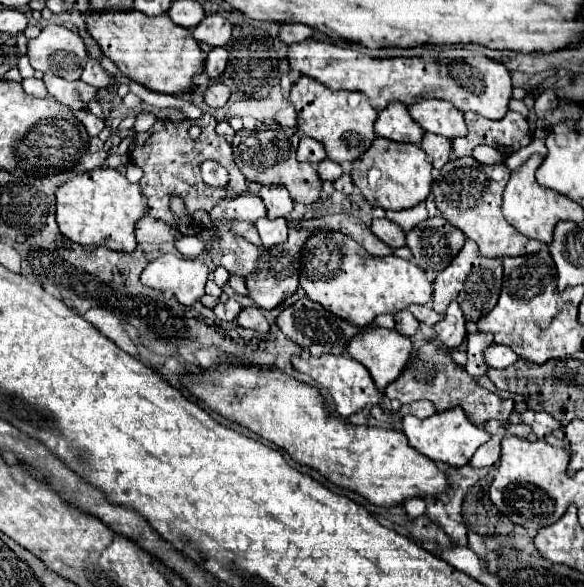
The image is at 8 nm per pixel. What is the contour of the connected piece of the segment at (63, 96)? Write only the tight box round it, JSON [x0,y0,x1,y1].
[43,73,99,111]

